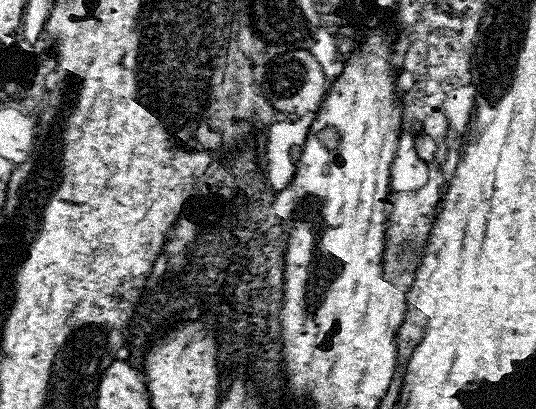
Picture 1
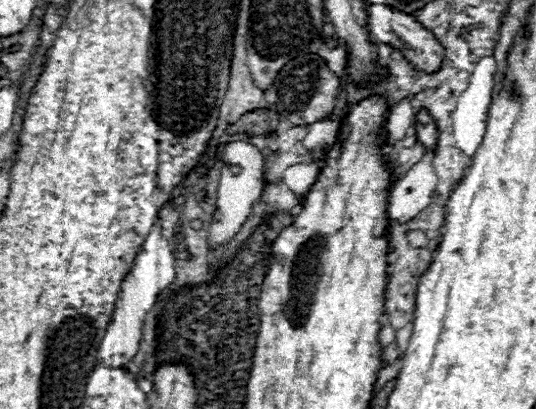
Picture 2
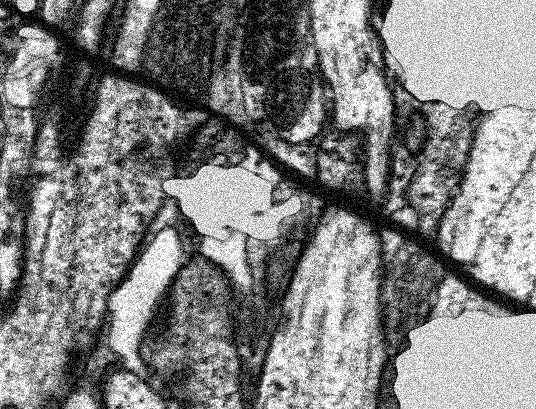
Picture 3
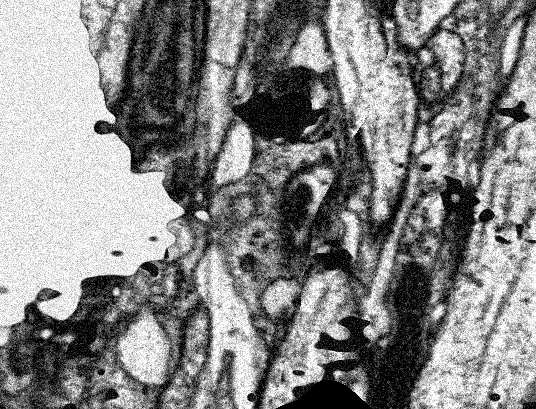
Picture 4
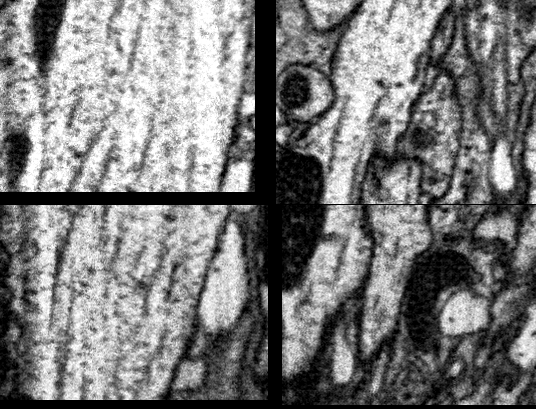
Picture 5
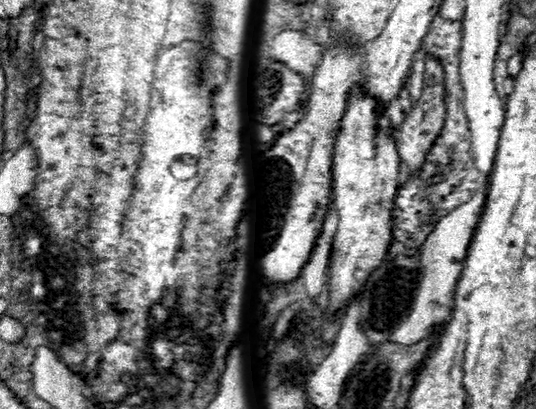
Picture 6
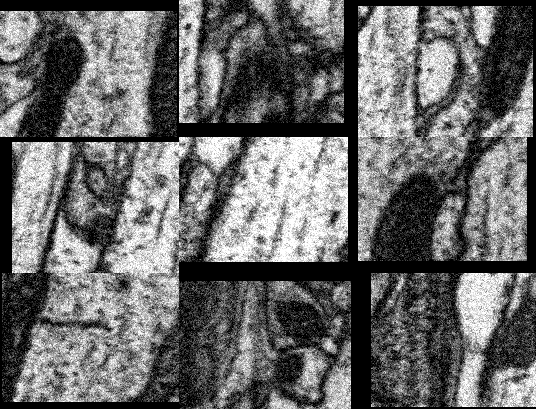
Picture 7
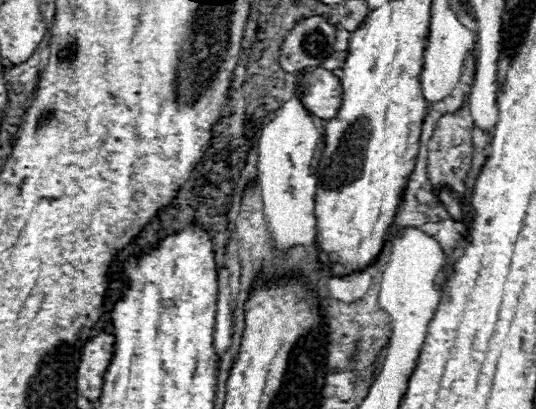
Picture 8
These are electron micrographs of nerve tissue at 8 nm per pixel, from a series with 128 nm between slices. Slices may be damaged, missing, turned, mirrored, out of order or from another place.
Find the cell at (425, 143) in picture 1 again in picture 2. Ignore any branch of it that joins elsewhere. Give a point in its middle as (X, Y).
(427, 130)

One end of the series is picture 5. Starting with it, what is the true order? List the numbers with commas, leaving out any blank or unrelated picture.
5, 6, 4, 3, 2, 1, 7, 8

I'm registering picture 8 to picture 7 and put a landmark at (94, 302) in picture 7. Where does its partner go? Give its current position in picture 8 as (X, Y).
(93, 174)

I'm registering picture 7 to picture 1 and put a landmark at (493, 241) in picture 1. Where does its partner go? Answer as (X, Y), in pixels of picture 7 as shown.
(160, 255)

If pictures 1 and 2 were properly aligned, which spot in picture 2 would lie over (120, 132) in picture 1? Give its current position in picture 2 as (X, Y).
(107, 123)

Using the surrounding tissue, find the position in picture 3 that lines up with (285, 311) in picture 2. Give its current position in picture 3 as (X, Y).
(294, 293)

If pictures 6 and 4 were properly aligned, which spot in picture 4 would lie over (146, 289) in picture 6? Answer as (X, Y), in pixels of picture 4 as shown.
(125, 303)

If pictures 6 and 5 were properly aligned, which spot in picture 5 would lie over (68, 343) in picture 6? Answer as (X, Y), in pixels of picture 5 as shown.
(52, 334)

